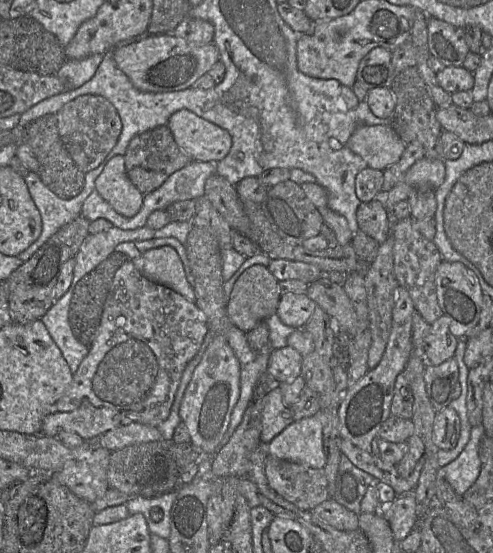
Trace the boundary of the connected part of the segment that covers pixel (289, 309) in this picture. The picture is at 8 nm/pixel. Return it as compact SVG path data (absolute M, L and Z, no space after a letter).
M306 293L282 295L277 307L277 315L282 323L294 329L302 329L311 318L317 305Z

